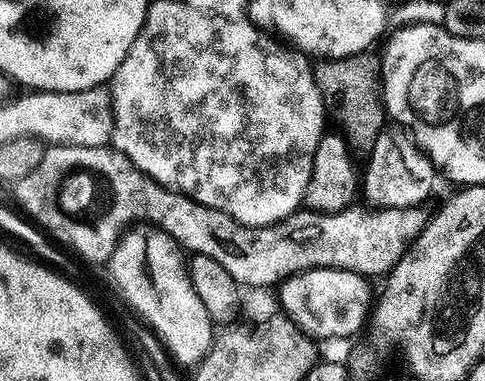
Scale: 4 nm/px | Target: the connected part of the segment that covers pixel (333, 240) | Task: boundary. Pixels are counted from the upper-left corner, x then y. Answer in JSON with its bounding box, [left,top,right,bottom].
[183,205,426,287]

